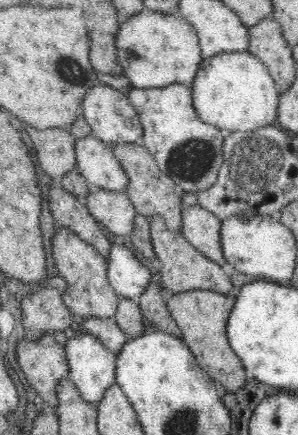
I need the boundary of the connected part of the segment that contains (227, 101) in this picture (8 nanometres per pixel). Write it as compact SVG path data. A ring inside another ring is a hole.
M249 51L218 53L203 58L192 81L192 105L204 123L223 132L251 132L275 125L279 93L264 62Z

